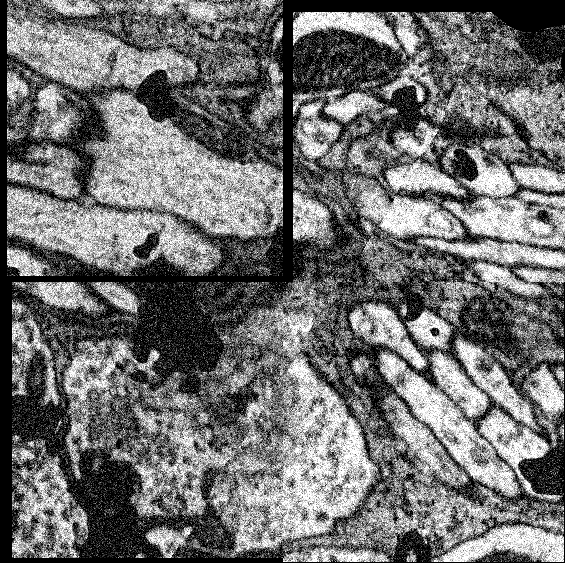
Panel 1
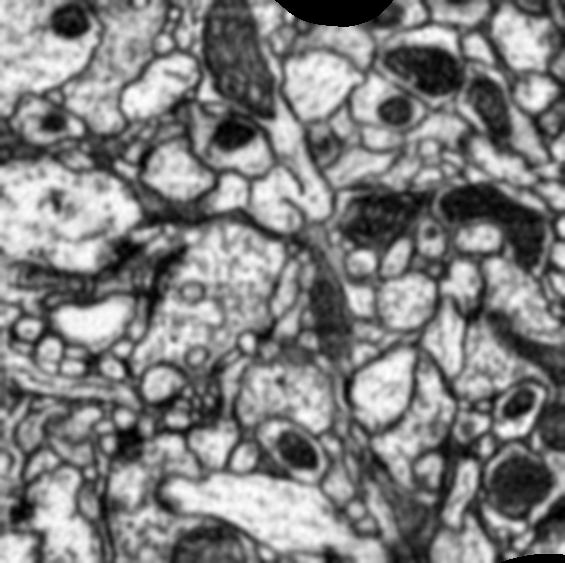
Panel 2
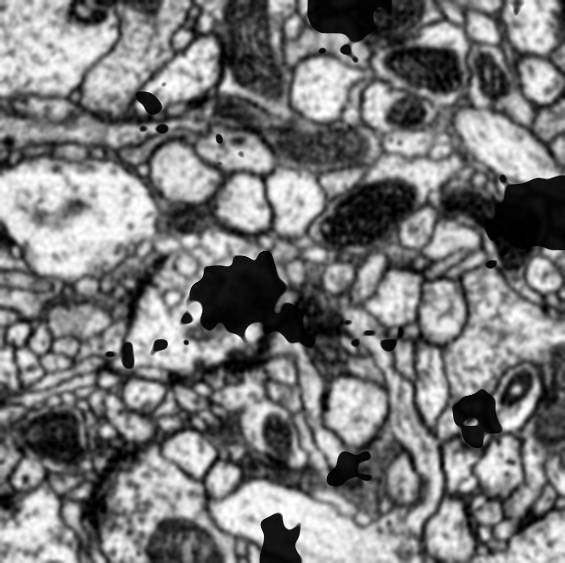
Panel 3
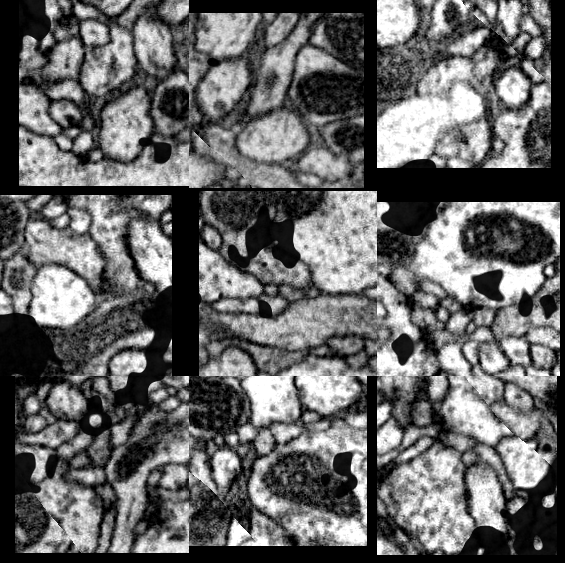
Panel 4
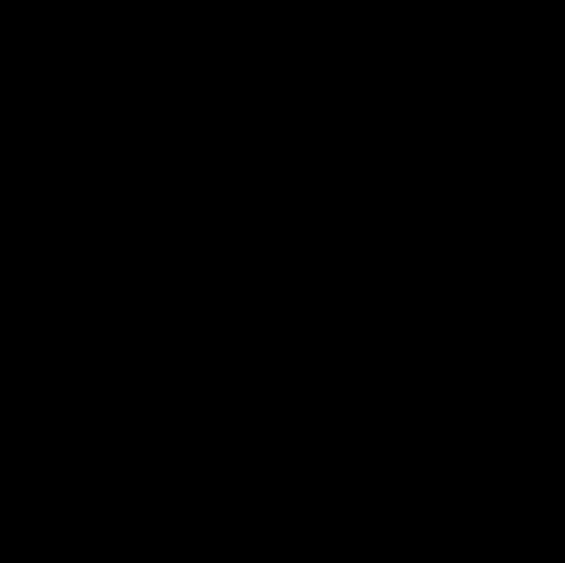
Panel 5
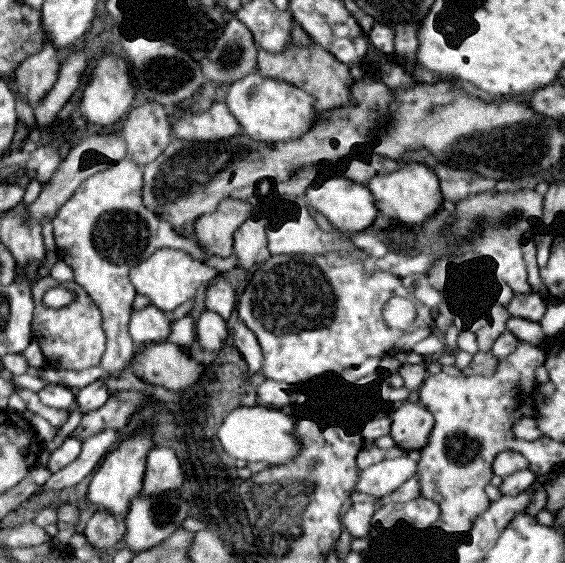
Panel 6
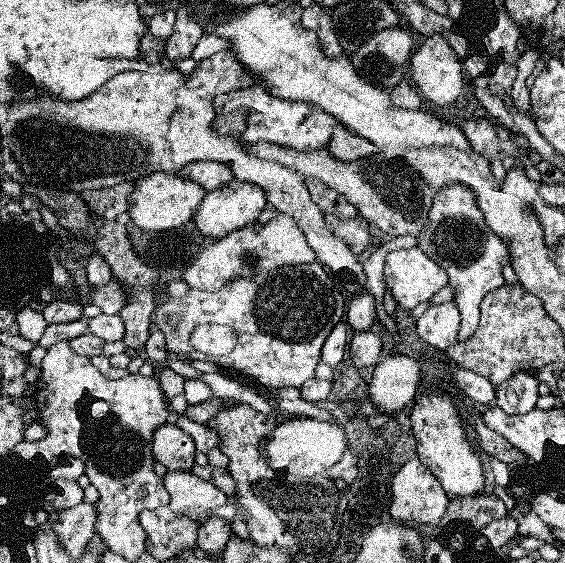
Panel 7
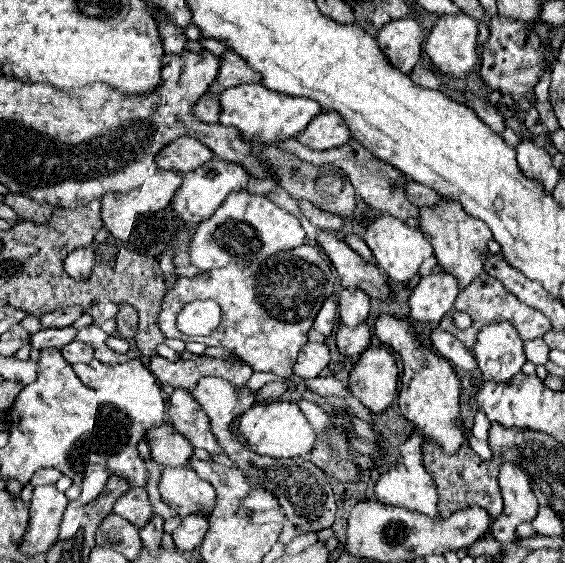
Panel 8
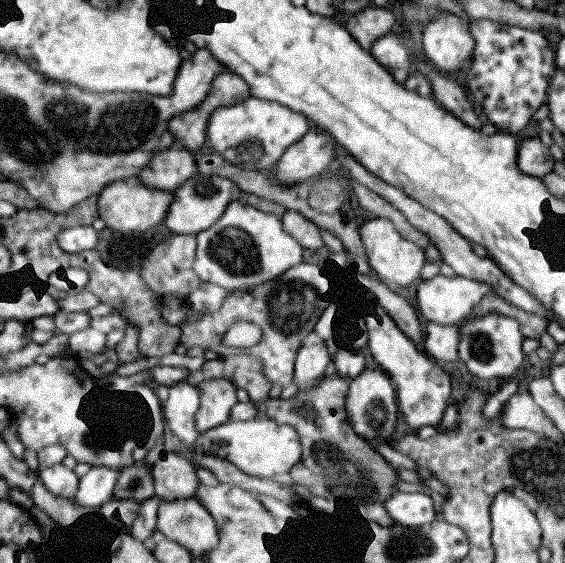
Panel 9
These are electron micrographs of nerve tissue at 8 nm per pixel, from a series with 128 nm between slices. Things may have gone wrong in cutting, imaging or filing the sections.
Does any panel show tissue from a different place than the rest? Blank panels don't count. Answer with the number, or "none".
1

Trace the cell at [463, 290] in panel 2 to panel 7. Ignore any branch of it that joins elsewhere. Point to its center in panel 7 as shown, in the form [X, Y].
[394, 383]

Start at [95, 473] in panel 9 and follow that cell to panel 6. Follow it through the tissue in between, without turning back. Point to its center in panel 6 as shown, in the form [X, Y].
[526, 551]

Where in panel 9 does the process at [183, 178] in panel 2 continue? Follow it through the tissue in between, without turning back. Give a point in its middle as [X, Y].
[127, 207]

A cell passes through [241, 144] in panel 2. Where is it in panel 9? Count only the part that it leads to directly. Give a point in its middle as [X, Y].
[167, 171]

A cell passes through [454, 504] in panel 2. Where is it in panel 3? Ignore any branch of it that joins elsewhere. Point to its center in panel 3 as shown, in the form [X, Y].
[458, 461]

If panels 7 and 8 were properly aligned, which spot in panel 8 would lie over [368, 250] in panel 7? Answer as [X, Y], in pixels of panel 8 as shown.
[356, 230]

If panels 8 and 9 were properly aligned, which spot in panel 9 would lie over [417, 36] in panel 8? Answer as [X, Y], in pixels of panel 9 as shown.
[414, 50]

